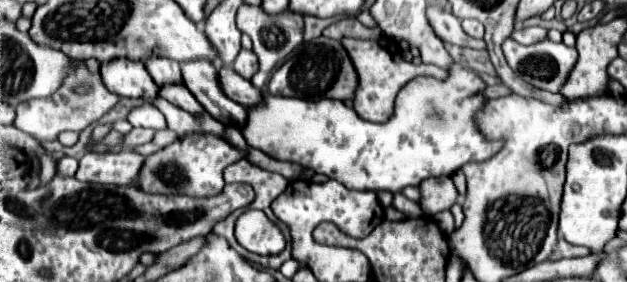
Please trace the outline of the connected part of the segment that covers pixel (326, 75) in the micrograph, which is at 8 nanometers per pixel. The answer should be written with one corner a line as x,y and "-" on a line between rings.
320,36
312,42
304,42
302,48
286,60
272,76
268,92
274,96
292,96
304,100
320,100
320,98
334,98
334,100
350,100
354,98
358,78
356,70
338,40
330,40

